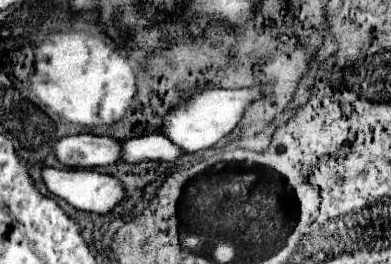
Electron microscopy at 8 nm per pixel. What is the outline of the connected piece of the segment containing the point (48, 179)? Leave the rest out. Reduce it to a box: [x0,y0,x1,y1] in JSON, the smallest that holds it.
[41,166,125,214]

